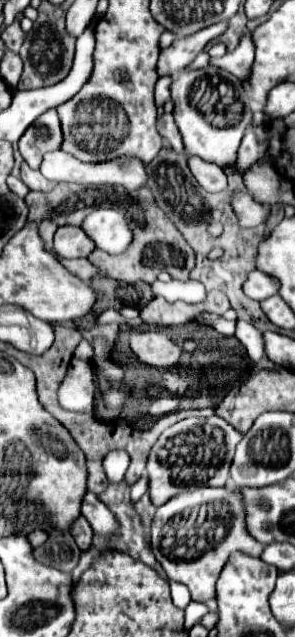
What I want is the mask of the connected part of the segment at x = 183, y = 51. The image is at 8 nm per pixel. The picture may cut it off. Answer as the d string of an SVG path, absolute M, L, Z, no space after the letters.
M223 21L223 23L215 23L211 27L205 27L203 31L189 35L187 39L175 39L159 55L159 63L157 63L159 75L173 75L173 73L185 69L205 49L205 45L211 43L213 39L217 39L219 35L223 35L227 31L227 27L229 27L229 21Z

